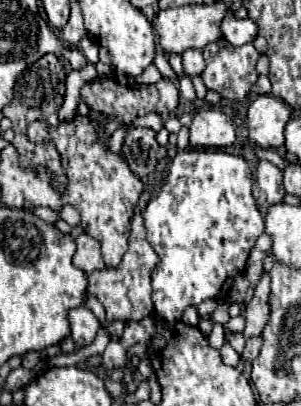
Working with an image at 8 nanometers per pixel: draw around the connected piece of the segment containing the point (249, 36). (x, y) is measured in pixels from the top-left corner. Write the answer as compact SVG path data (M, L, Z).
M227 16L221 22L221 30L227 42L231 42L233 46L251 44L257 38L257 24L253 20L237 20L233 16Z

